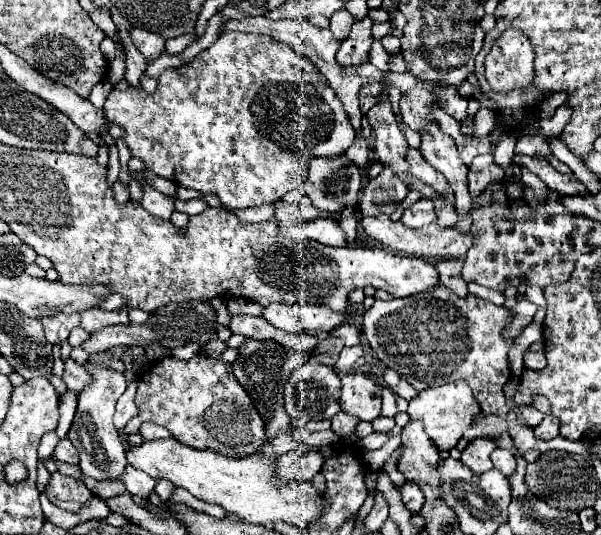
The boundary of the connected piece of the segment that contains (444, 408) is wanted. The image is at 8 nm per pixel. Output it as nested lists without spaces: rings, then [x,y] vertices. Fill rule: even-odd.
[[[452,381],[448,385],[424,389],[416,397],[412,397],[408,403],[408,415],[412,419],[424,421],[424,429],[426,429],[428,437],[434,441],[434,445],[440,451],[448,451],[448,449],[456,447],[458,439],[468,429],[468,425],[472,423],[472,417],[478,411],[480,411],[480,407],[472,395],[472,389],[468,389],[466,381]]]

